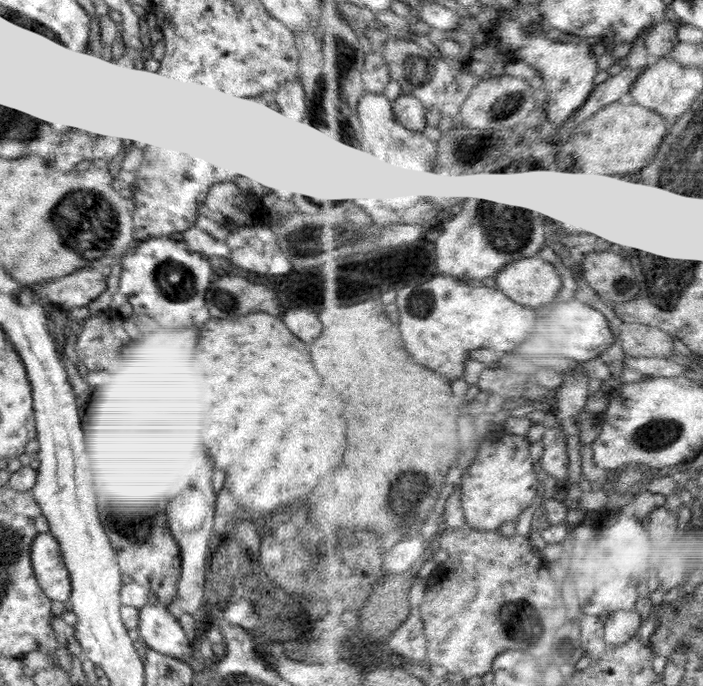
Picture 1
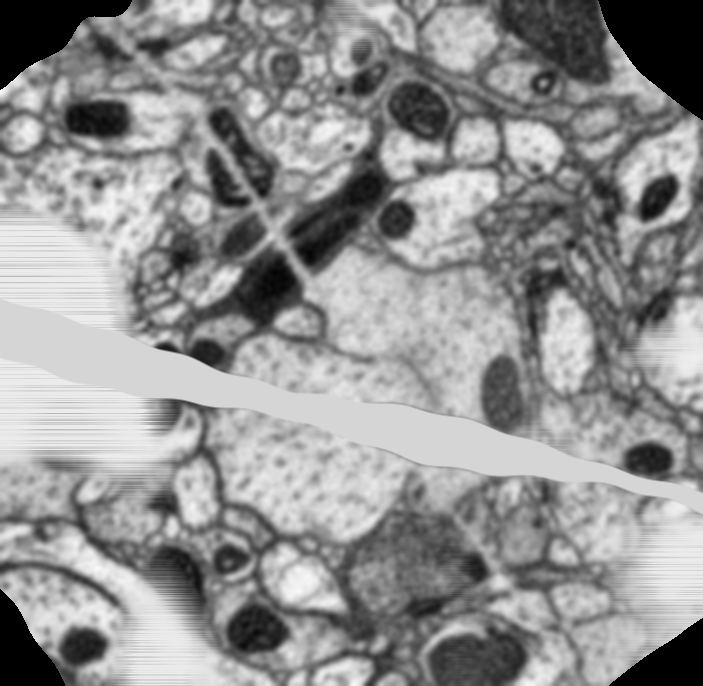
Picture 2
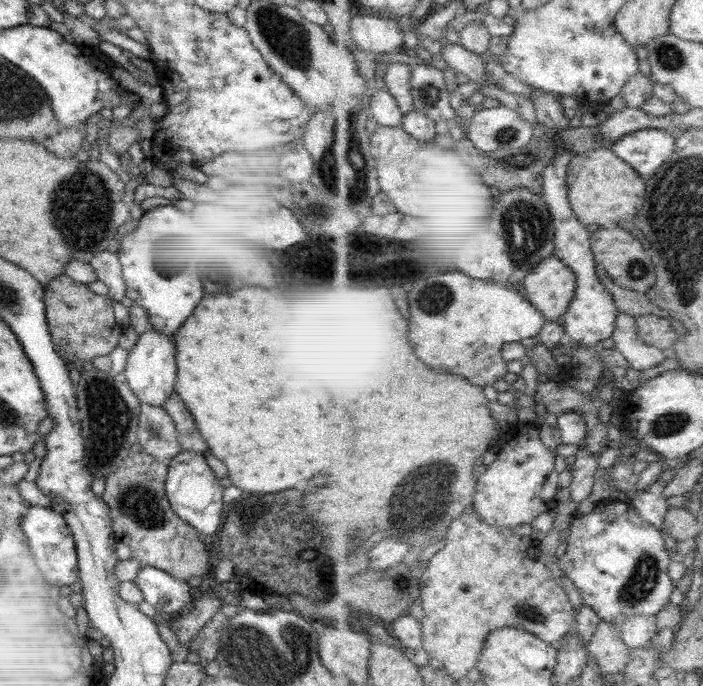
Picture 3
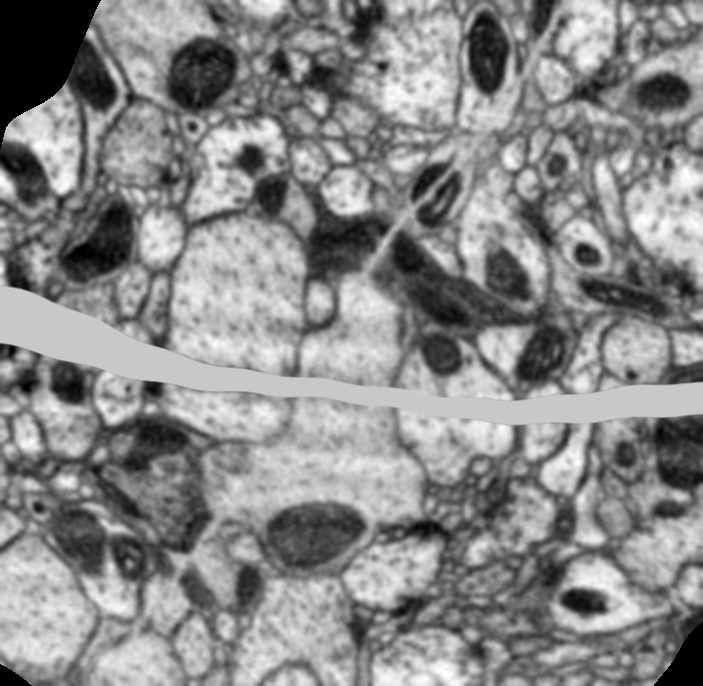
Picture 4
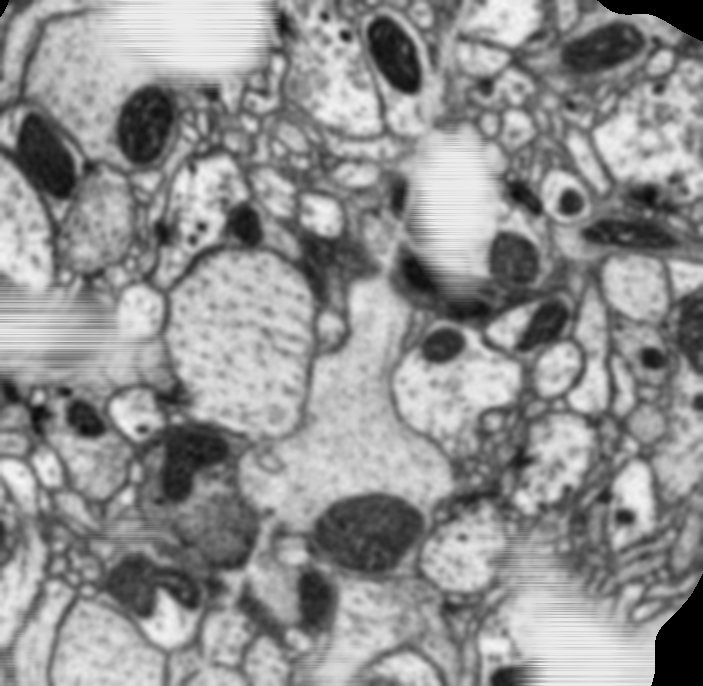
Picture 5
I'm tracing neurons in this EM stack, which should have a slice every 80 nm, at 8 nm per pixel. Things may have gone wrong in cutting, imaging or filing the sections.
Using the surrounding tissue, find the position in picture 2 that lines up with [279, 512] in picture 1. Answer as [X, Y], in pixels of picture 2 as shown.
[390, 521]

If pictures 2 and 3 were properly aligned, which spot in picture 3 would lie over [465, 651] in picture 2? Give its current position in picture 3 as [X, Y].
[265, 645]

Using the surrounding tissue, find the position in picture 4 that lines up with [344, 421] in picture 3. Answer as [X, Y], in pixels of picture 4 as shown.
[302, 422]

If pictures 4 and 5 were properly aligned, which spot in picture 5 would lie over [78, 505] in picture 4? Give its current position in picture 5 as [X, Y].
[128, 550]

